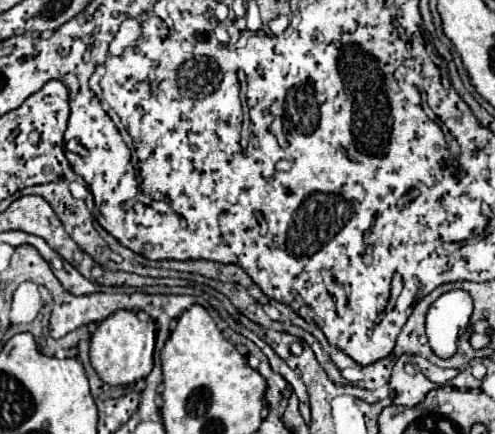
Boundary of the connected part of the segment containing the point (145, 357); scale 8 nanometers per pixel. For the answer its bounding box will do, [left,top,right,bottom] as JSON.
[89,310,156,386]

